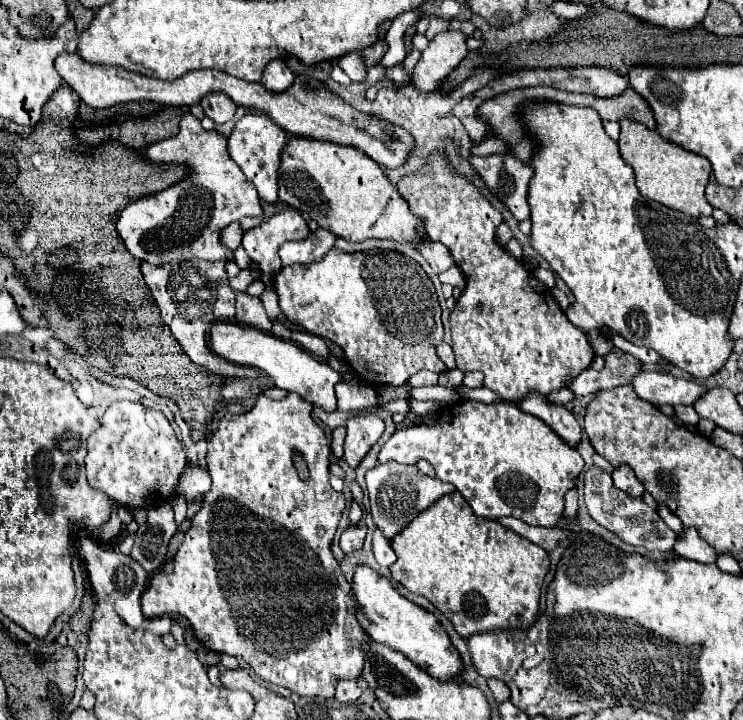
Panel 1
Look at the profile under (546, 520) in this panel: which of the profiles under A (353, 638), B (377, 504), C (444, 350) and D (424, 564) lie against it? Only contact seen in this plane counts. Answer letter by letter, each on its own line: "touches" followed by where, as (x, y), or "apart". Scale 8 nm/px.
A: apart
B: touches (397, 462)
C: apart
D: touches (471, 507)

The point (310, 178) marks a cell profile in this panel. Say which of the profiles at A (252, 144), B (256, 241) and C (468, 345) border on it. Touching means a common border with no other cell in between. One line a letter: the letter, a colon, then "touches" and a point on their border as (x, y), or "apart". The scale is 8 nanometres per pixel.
A: touches (278, 169)
B: touches (299, 212)
C: touches (410, 210)

